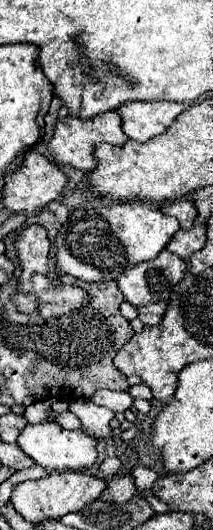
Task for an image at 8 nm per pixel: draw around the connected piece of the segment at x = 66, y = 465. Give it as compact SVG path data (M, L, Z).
M43 422L43 424L27 424L17 438L21 450L31 456L37 464L53 468L53 470L85 470L93 466L97 460L97 438L89 436L83 430L65 430L57 422Z

